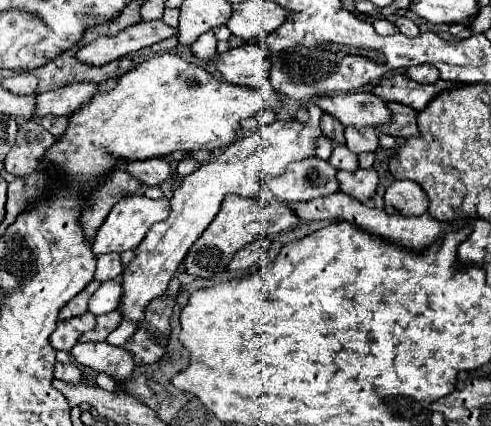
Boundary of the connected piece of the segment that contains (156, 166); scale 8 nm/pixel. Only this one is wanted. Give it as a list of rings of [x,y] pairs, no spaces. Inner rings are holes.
[[[147,159],[147,161],[133,161],[121,167],[129,171],[135,179],[143,181],[145,185],[163,185],[167,179],[173,177],[171,167],[163,159]]]

